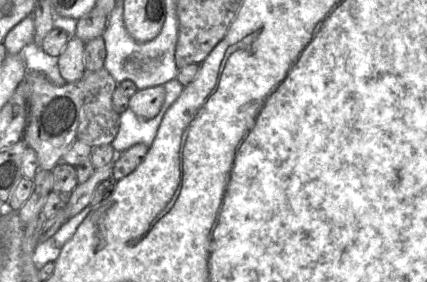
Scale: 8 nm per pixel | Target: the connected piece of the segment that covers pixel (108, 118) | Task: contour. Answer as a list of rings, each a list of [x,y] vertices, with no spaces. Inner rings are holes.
[[[105,68],[85,70],[79,81],[83,84],[84,102],[76,140],[91,147],[111,144],[120,126],[120,115],[112,106],[112,95],[118,84]]]

